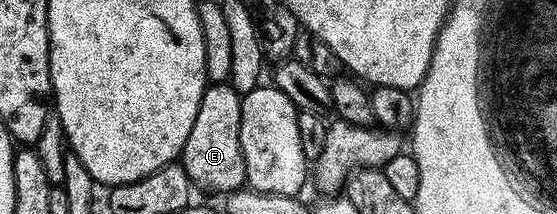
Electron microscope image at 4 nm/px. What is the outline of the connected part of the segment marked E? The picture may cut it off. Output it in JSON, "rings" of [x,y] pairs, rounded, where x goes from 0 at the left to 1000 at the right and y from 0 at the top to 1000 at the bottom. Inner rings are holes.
{"rings":[[[413,383],[379,388],[361,453],[354,565],[339,603],[325,757],[345,860],[364,893],[406,902],[431,888],[443,850],[440,734],[433,715],[433,444]]]}

